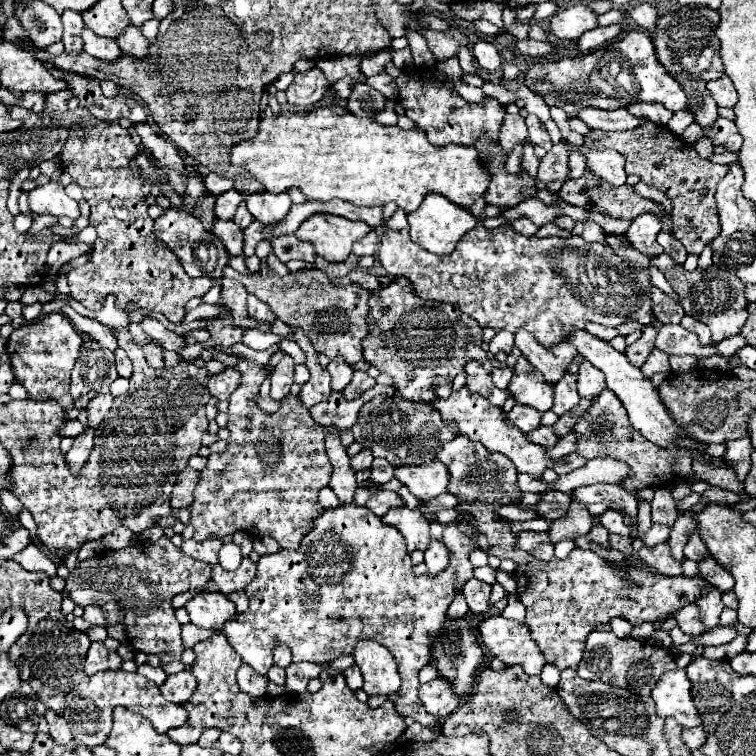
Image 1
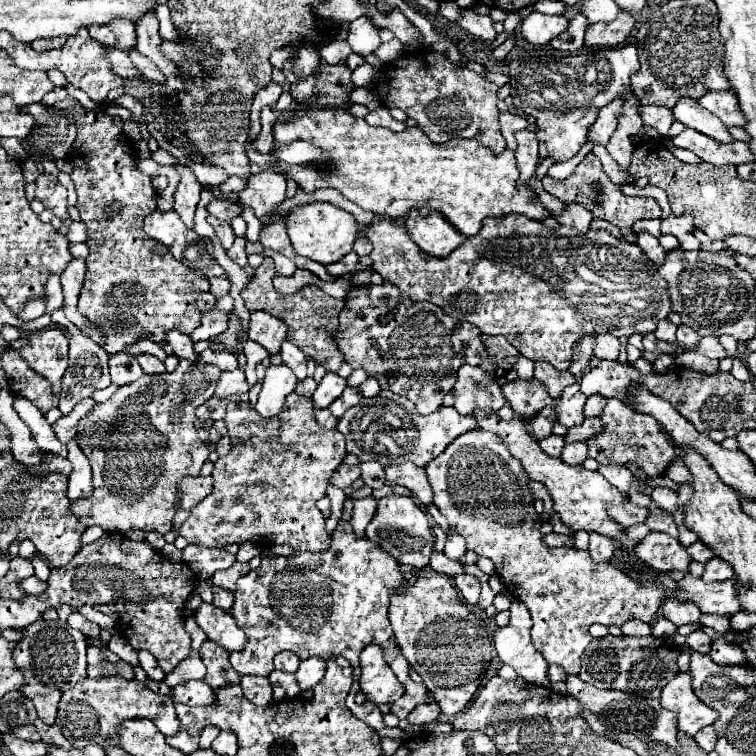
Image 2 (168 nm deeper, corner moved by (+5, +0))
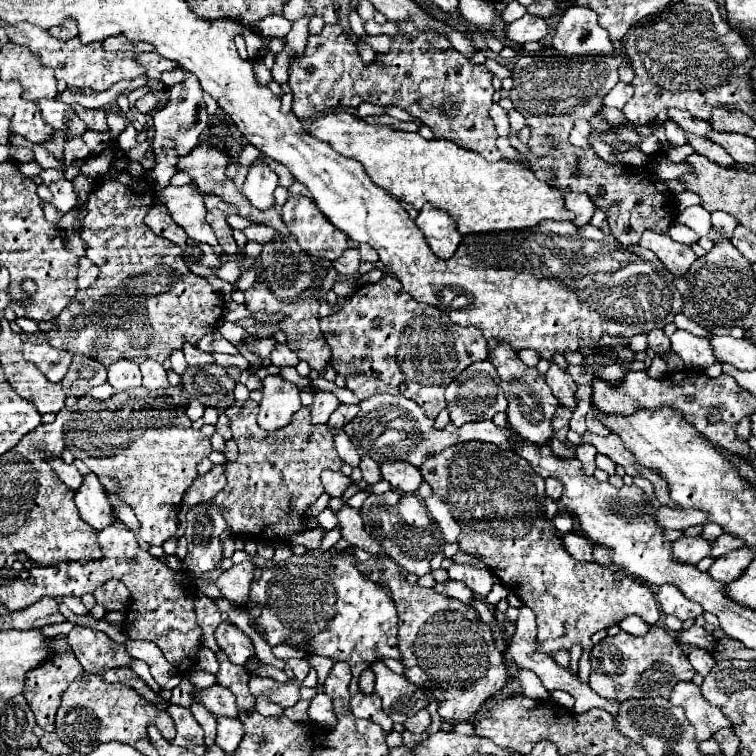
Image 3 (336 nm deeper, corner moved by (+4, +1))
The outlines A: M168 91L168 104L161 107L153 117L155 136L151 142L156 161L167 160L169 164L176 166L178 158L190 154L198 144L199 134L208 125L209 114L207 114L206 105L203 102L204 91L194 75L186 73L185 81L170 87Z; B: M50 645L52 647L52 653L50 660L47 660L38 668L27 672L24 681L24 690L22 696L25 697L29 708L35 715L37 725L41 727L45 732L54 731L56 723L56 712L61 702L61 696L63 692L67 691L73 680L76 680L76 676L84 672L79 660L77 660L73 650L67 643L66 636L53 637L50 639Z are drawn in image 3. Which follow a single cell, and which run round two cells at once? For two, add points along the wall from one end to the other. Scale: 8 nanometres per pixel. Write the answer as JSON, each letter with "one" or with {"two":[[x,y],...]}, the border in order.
{"A":"one","B":"one"}

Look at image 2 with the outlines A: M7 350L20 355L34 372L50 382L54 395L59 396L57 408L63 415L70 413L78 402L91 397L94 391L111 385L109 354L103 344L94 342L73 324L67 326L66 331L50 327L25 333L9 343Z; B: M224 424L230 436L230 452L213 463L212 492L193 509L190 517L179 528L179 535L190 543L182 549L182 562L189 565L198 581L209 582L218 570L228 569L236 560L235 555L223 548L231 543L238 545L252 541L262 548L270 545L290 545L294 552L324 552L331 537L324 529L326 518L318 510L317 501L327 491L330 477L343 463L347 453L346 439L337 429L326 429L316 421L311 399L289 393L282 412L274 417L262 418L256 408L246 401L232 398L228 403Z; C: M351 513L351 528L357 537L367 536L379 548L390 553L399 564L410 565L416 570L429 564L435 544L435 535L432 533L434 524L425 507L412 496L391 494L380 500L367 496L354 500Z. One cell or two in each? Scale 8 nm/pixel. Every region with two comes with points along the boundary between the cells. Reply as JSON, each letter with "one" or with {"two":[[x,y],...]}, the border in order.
{"A":{"two":[[66,331],[65,333],[68,338],[68,363],[61,377],[59,395]]},"B":{"two":[[190,544],[206,546],[222,548]]},"C":{"two":[[378,499],[374,514],[364,529],[365,535]]}}

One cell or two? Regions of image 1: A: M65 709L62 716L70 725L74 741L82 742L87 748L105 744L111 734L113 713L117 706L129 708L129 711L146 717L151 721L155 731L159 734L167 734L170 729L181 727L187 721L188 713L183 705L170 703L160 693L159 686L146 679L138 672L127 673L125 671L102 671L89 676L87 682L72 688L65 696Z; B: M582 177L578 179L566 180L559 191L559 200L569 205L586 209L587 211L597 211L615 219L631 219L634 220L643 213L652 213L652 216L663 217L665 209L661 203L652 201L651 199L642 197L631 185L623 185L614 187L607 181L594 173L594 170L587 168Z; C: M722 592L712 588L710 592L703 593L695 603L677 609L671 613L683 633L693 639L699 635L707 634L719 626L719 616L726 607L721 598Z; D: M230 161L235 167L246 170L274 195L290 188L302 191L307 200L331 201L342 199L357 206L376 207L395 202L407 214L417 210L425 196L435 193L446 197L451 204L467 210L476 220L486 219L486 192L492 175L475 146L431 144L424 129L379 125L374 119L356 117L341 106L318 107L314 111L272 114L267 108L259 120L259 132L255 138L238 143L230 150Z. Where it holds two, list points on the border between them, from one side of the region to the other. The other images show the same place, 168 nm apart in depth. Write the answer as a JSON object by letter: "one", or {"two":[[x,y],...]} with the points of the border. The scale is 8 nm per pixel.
{"A":"one","B":"one","C":{"two":[[695,602],[700,621],[703,625],[702,634]]},"D":"one"}

